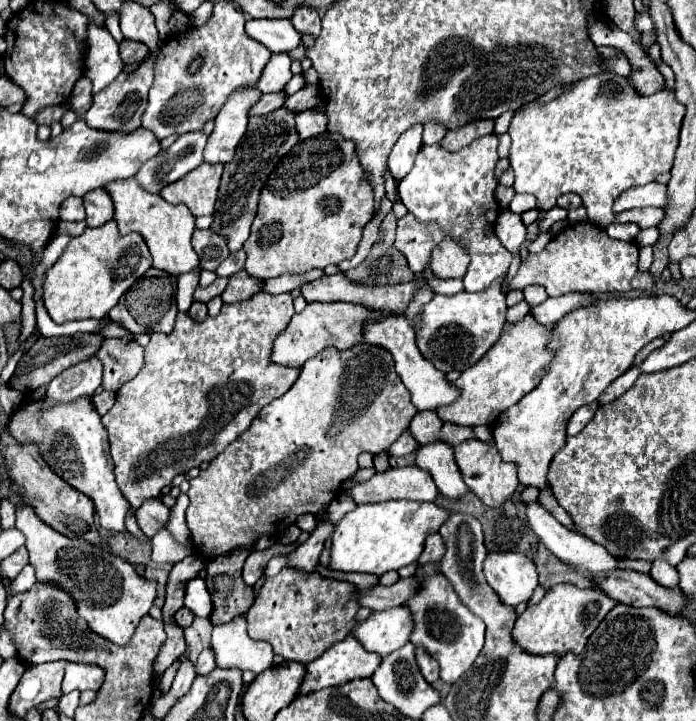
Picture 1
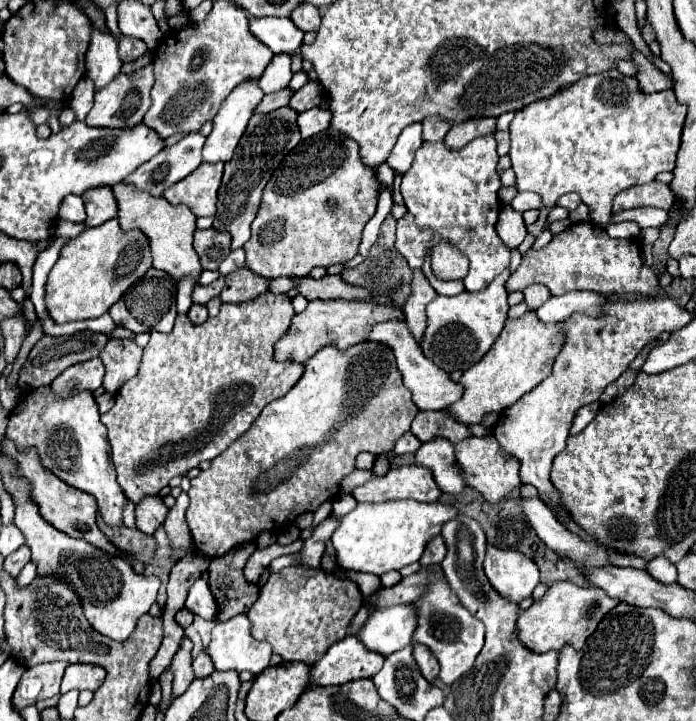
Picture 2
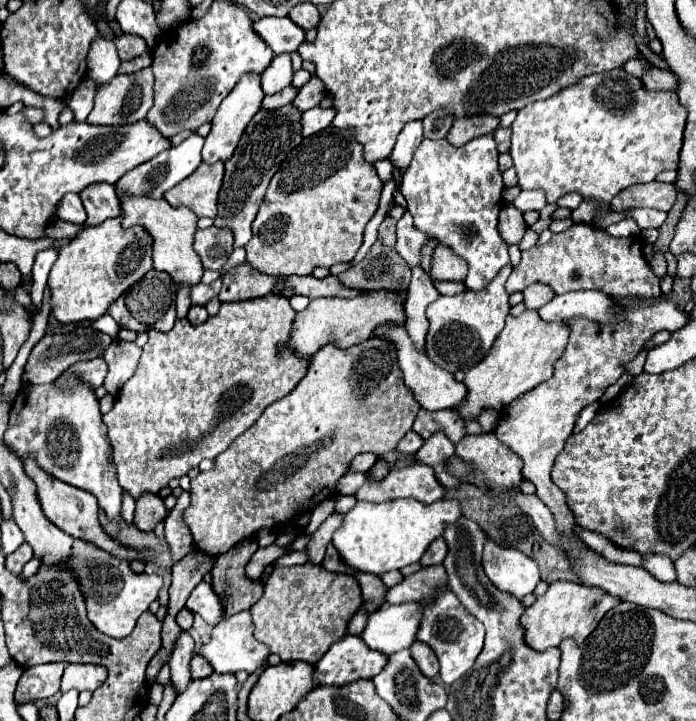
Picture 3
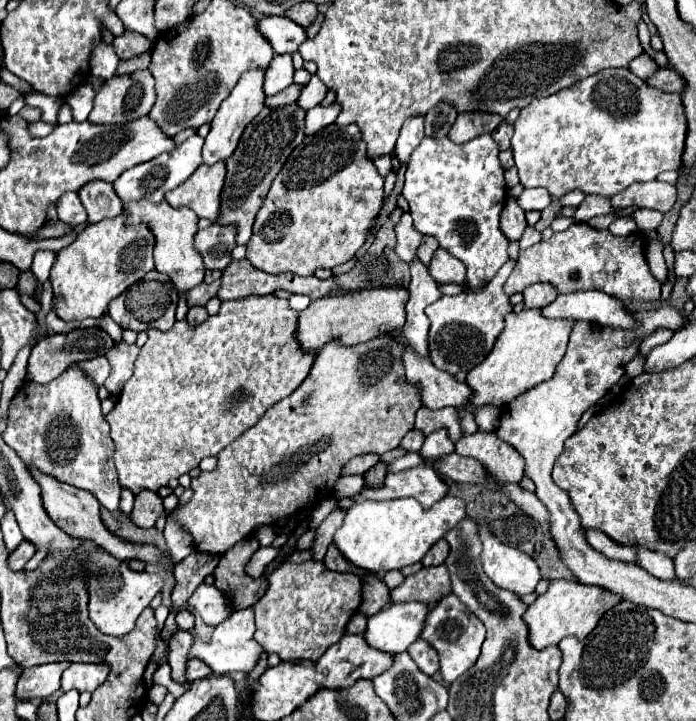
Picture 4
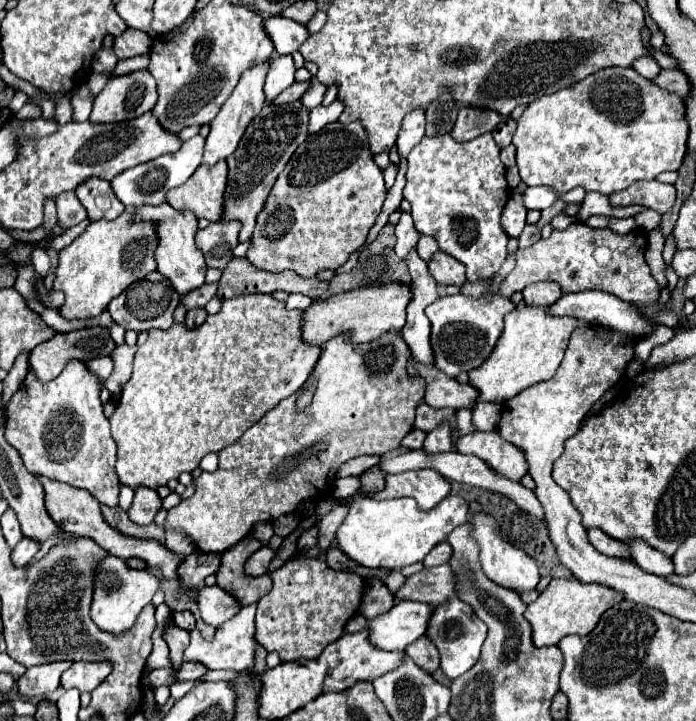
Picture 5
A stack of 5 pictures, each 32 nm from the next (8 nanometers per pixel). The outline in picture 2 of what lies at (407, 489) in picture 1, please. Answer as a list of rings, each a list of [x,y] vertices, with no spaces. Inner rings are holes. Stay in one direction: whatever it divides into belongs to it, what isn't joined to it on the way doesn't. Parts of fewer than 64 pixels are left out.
[[[424,466],[390,468],[386,476],[372,476],[366,484],[356,488],[352,496],[358,502],[386,502],[396,498],[412,498],[418,502],[436,502],[442,496],[432,472]]]

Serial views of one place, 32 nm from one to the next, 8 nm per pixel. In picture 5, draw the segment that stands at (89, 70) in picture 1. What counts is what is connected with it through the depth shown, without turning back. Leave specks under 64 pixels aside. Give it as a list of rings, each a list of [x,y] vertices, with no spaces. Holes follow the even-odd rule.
[[[102,48],[100,52],[96,52],[96,58],[92,62],[92,70],[94,72],[112,72],[114,66],[116,66],[116,62],[118,62],[116,54],[112,50]]]

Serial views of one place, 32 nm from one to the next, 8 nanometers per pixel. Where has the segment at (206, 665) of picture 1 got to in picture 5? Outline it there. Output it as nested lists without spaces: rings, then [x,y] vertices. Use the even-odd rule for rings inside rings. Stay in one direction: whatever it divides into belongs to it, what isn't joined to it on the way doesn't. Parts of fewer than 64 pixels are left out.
[[[184,662],[182,666],[180,666],[182,670],[176,674],[178,678],[178,682],[184,682],[184,680],[188,680],[188,678],[200,678],[206,670],[202,668],[202,664],[196,664],[196,662]]]

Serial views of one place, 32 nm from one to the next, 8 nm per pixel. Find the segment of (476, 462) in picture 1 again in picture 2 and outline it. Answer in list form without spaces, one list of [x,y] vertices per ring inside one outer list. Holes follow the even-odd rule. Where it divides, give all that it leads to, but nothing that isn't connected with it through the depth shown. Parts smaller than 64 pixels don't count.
[[[468,436],[460,444],[456,444],[456,460],[464,468],[464,480],[468,486],[476,488],[488,502],[498,502],[506,494],[510,494],[514,488],[518,488],[520,482],[520,462],[514,456],[506,456],[504,448],[498,444],[498,440],[488,436]]]

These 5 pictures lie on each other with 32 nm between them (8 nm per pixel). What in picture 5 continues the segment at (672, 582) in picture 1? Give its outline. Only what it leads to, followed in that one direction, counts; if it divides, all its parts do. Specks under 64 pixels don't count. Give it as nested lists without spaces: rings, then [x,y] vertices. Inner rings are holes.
[[[632,538],[626,542],[626,546],[630,548],[632,556],[634,556],[634,562],[650,572],[650,574],[658,574],[658,576],[668,576],[674,572],[674,564],[668,556],[664,556],[662,552],[650,548],[642,538]]]

